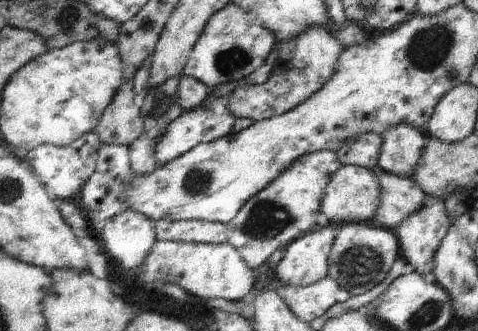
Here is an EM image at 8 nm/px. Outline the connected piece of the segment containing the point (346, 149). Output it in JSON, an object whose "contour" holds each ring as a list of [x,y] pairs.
{"contour":[[[365,133],[345,141],[335,154],[342,165],[357,165],[371,170],[377,166],[380,150],[381,136]]]}

